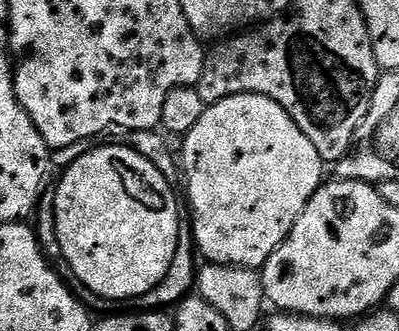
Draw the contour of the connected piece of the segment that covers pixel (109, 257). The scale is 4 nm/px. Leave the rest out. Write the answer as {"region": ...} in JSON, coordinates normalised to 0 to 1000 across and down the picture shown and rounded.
{"region":[[[308,435],[288,438],[243,438],[226,459],[195,471],[195,483],[185,483],[185,495],[168,502],[148,529],[150,553],[135,565],[135,677],[140,680],[140,722],[155,749],[155,773],[165,785],[165,798],[175,798],[185,834],[195,834],[201,858],[226,870],[226,882],[236,882],[246,894],[273,900],[278,912],[318,918],[328,900],[353,900],[366,894],[366,882],[396,870],[396,858],[406,858],[416,822],[426,822],[426,798],[436,798],[436,761],[446,761],[456,650],[451,650],[451,622],[441,613],[441,586],[431,577],[429,556],[421,553],[424,529],[414,517],[398,514],[378,483],[341,453],[328,453],[326,444]]]}

